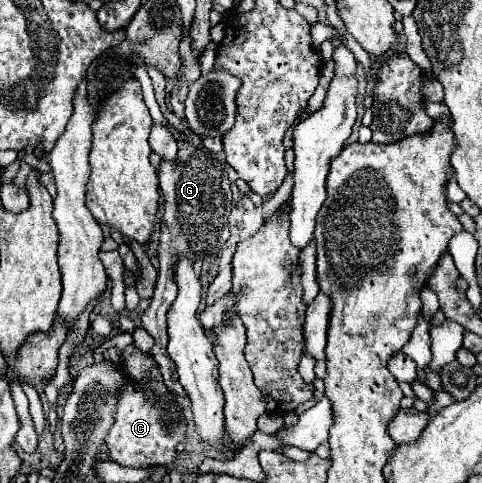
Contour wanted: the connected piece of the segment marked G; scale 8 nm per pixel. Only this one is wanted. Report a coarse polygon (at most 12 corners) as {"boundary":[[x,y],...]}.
{"boundary":[[179,142],[161,162],[159,276],[141,326],[179,398],[165,314],[175,264],[231,244],[233,184],[205,148]]}

